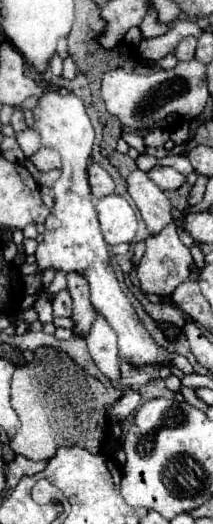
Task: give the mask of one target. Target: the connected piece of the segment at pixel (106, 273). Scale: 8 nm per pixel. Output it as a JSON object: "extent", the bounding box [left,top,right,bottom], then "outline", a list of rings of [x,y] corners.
{"extent":[32,91,194,374],"outline":[[[46,91],[38,97],[38,105],[34,107],[32,113],[36,119],[34,129],[40,133],[42,145],[54,147],[62,155],[62,175],[52,185],[52,193],[54,193],[52,213],[60,219],[62,225],[56,231],[46,233],[44,241],[36,249],[36,263],[38,263],[40,273],[46,267],[52,267],[52,269],[64,271],[64,273],[76,271],[88,279],[92,305],[98,313],[102,313],[108,319],[110,327],[116,331],[118,349],[120,349],[122,359],[126,359],[138,367],[170,361],[170,365],[176,365],[180,371],[184,371],[184,374],[194,373],[194,369],[186,357],[176,355],[176,353],[168,353],[168,351],[154,345],[154,341],[150,339],[148,331],[140,325],[130,301],[124,297],[124,293],[116,281],[116,275],[114,275],[114,269],[112,269],[110,257],[108,257],[108,245],[102,237],[100,223],[98,223],[96,209],[94,209],[94,201],[92,201],[92,193],[88,187],[86,167],[90,163],[94,129],[90,125],[90,119],[86,115],[82,101],[76,95],[60,95],[58,91]]]}

